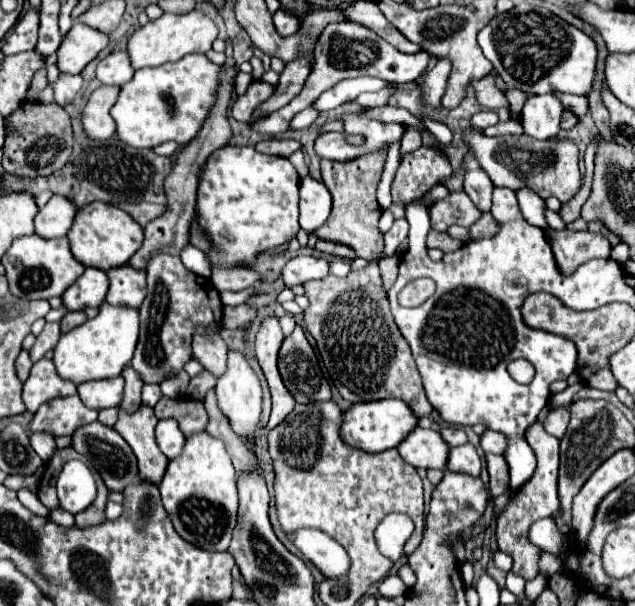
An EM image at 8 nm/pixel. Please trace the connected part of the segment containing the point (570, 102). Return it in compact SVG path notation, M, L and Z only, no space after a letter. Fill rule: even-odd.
M556 94L556 96L562 100L564 108L574 110L574 114L580 114L580 118L588 112L588 110L586 110L586 108L588 108L588 98L582 98L582 96L570 96L570 94Z

